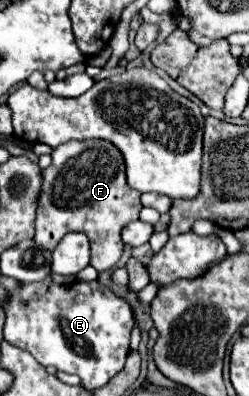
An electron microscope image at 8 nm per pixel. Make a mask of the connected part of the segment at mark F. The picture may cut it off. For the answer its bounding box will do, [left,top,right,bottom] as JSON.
[34,140,142,272]

